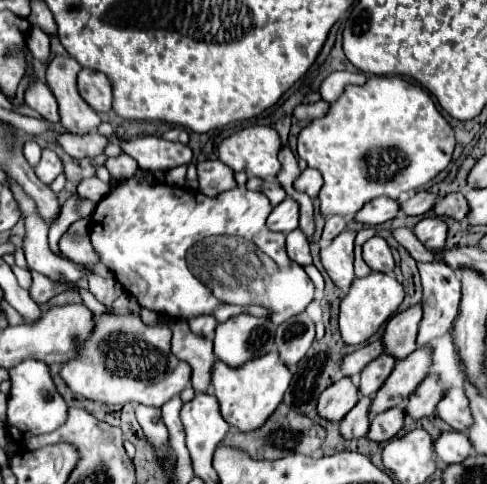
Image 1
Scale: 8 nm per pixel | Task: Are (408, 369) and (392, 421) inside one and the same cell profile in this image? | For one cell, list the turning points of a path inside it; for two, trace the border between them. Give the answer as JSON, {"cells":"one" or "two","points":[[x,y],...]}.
{"cells":"two","points":[[372,415],[383,413],[384,411],[388,411],[388,409],[392,409],[392,407],[403,408]]}

